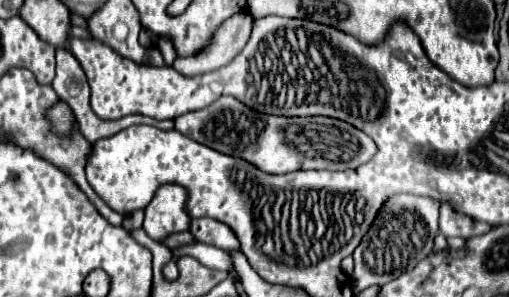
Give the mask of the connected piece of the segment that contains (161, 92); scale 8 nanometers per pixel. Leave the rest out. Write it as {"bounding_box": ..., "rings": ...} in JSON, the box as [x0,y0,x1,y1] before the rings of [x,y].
{"bounding_box":[68,32,268,120],"rings":[[[252,32],[252,38],[248,40],[248,44],[244,46],[244,50],[226,66],[200,74],[200,76],[182,76],[180,72],[176,72],[172,66],[144,66],[144,64],[136,64],[124,56],[120,56],[118,52],[114,52],[110,46],[100,44],[100,40],[96,38],[70,38],[68,46],[70,52],[76,56],[76,60],[82,64],[86,78],[90,82],[90,90],[92,90],[92,110],[104,118],[104,120],[118,120],[122,116],[128,114],[144,114],[156,120],[174,120],[186,112],[194,112],[194,110],[202,110],[206,106],[210,106],[214,100],[218,100],[220,96],[228,94],[234,96],[236,100],[248,104],[246,92],[248,92],[248,66],[250,60],[254,58],[254,52],[258,50],[258,44],[264,40],[268,32]]]}

